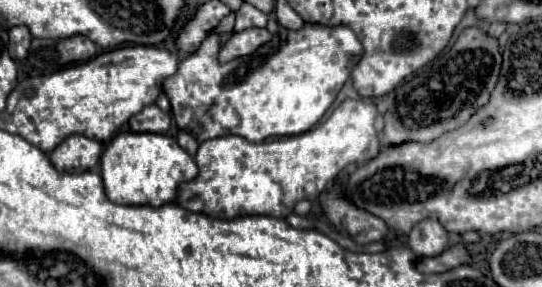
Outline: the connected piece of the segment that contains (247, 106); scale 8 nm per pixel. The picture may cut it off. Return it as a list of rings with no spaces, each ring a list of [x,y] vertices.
[[[305,24],[301,30],[281,28],[277,36],[273,36],[257,52],[225,64],[217,60],[219,52],[211,50],[211,42],[221,42],[221,34],[211,32],[199,50],[179,64],[177,74],[163,82],[179,130],[189,132],[197,142],[223,134],[237,134],[249,142],[263,142],[271,136],[291,136],[311,130],[333,104],[335,96],[351,76],[351,70],[363,52],[361,42],[349,28],[329,28],[319,24]]]

